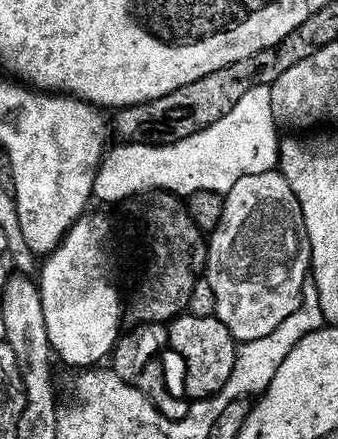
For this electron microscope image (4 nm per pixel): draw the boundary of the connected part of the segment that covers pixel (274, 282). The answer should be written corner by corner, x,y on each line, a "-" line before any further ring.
281,172
244,176
244,180
233,186
224,199
223,218
208,238
204,278
215,293
216,317
228,332
232,332
234,341
241,344
264,340
264,336
276,332
276,328
280,328
280,324
284,324
284,320
288,320
302,303
302,289
311,273
310,241
304,212
300,200
296,200
296,192
292,192

